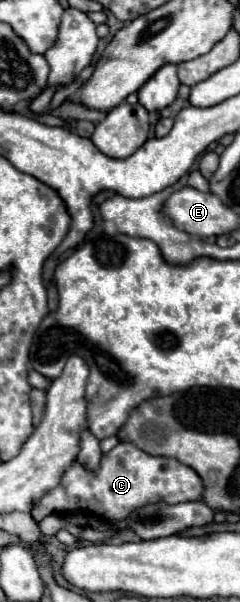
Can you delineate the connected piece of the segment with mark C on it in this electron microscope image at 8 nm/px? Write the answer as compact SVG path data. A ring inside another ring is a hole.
M119 442L113 450L101 456L99 468L95 472L83 468L83 464L75 460L61 476L59 484L51 488L51 492L45 492L43 500L31 506L31 516L35 522L41 522L51 514L65 516L73 510L85 510L101 520L115 522L131 516L131 510L143 508L143 504L157 504L159 500L165 504L203 500L203 480L193 468L181 464L175 458L151 456L131 442Z

